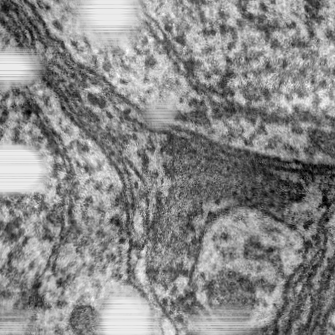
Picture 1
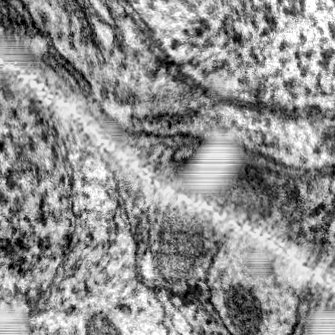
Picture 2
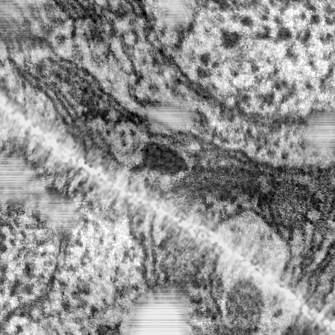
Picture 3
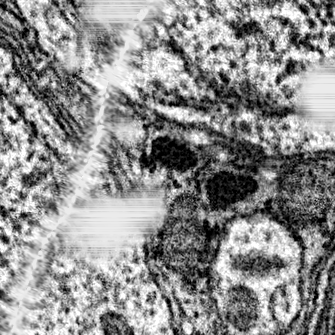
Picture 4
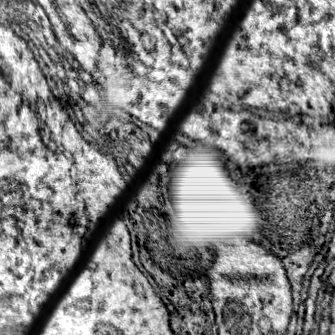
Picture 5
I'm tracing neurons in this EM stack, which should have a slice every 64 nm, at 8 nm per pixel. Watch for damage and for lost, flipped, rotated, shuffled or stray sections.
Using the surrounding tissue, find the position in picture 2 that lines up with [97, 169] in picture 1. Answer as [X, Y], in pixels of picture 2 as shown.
[97, 179]

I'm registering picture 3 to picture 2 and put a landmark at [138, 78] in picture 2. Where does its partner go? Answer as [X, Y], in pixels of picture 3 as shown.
[147, 67]

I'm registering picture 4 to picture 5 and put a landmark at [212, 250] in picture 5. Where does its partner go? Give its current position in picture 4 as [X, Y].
[234, 242]

